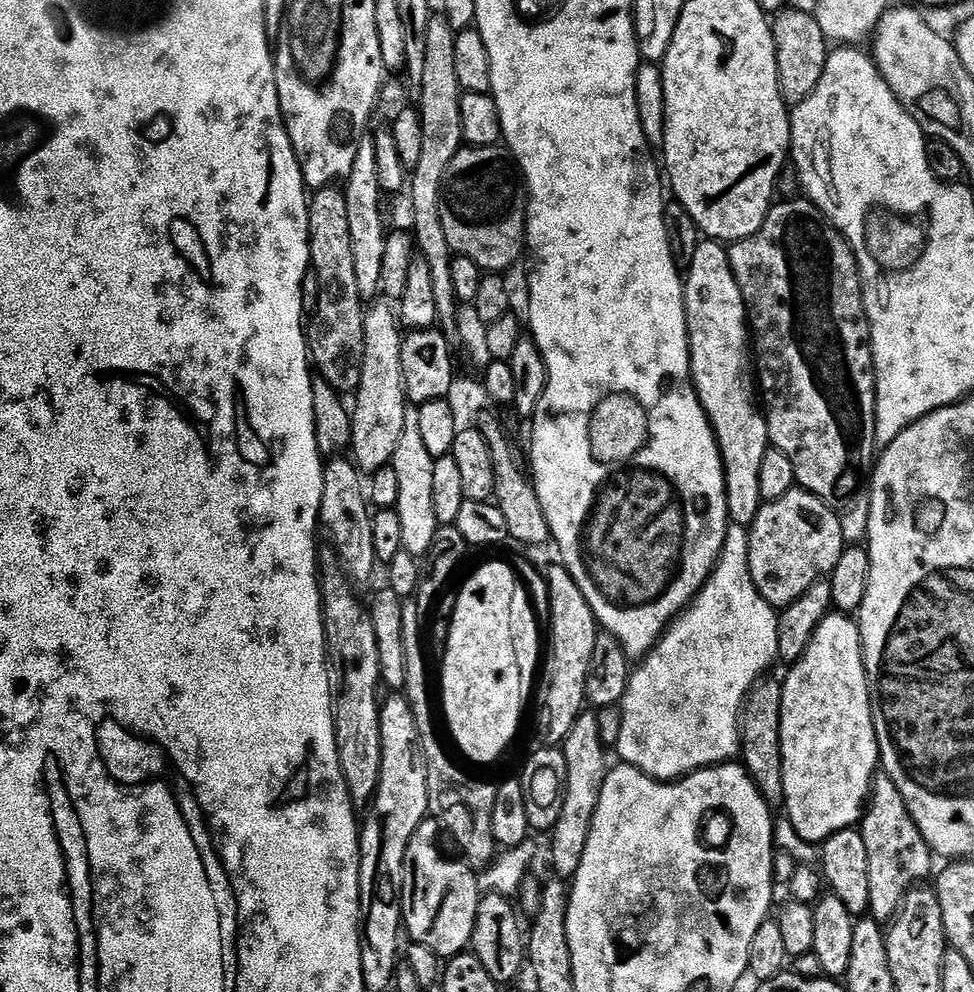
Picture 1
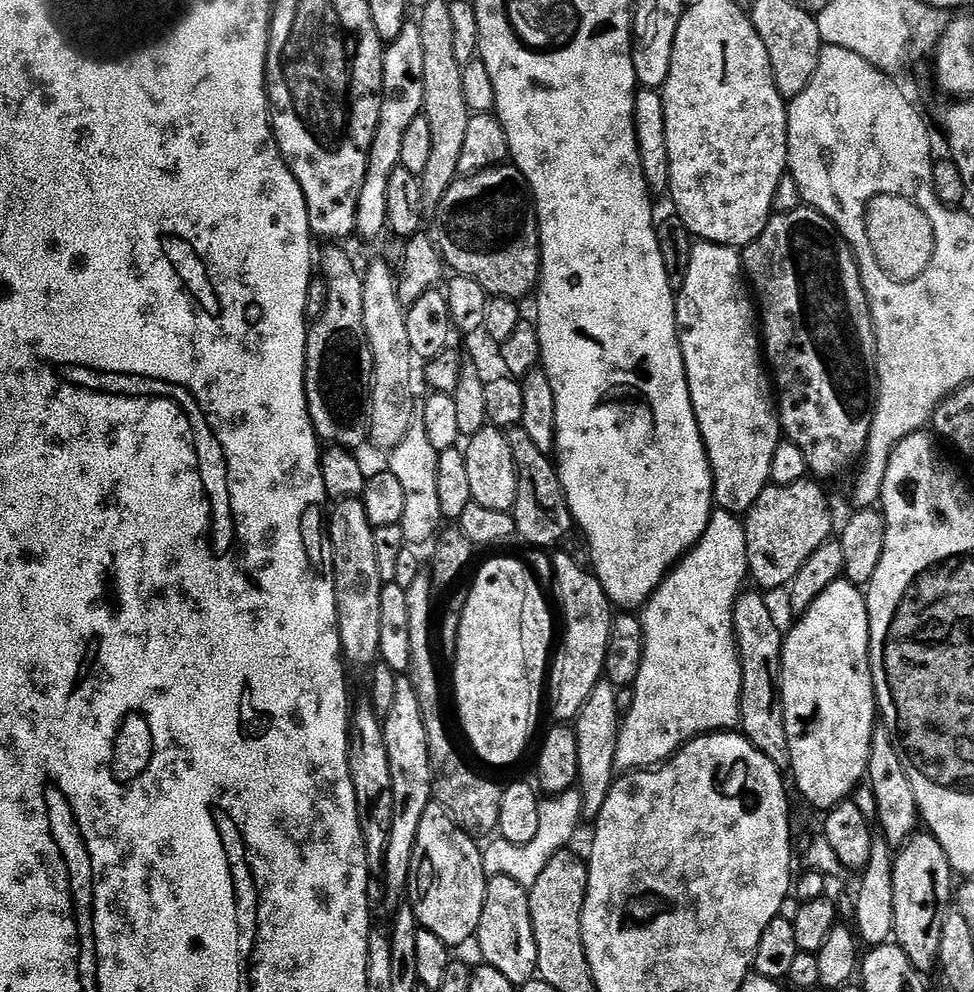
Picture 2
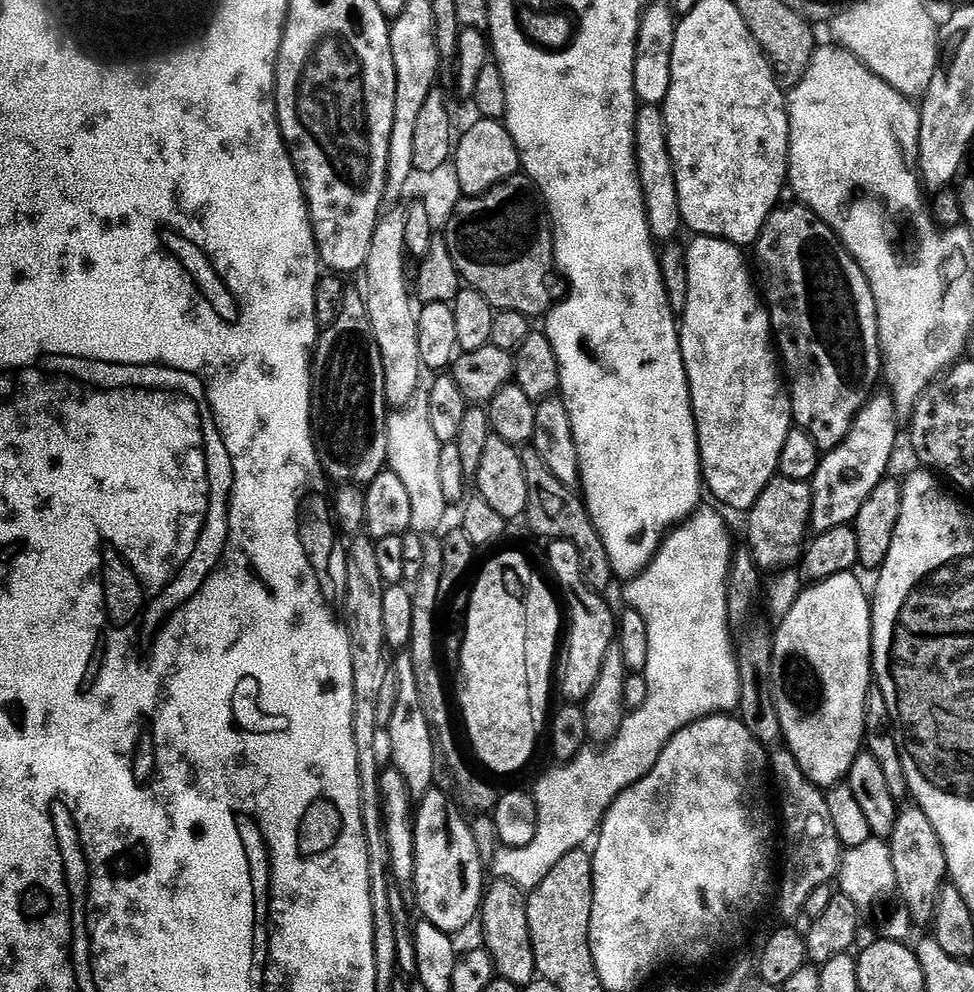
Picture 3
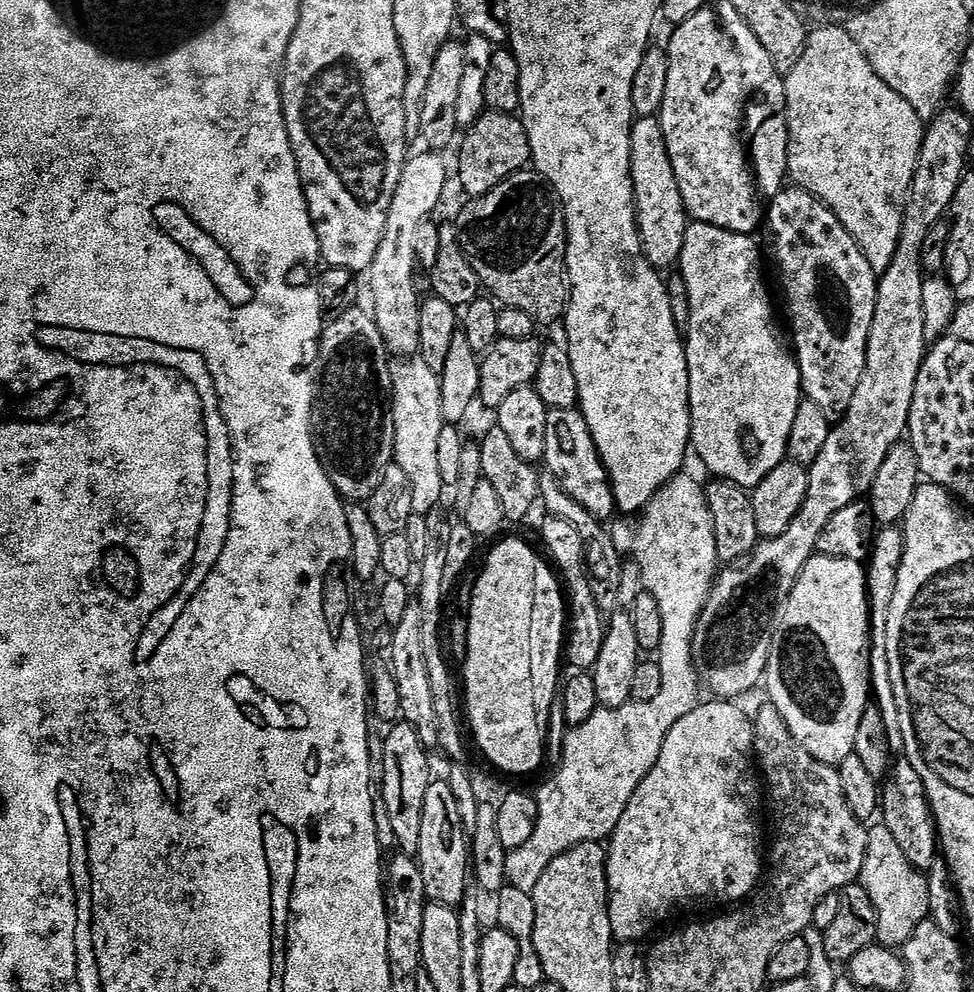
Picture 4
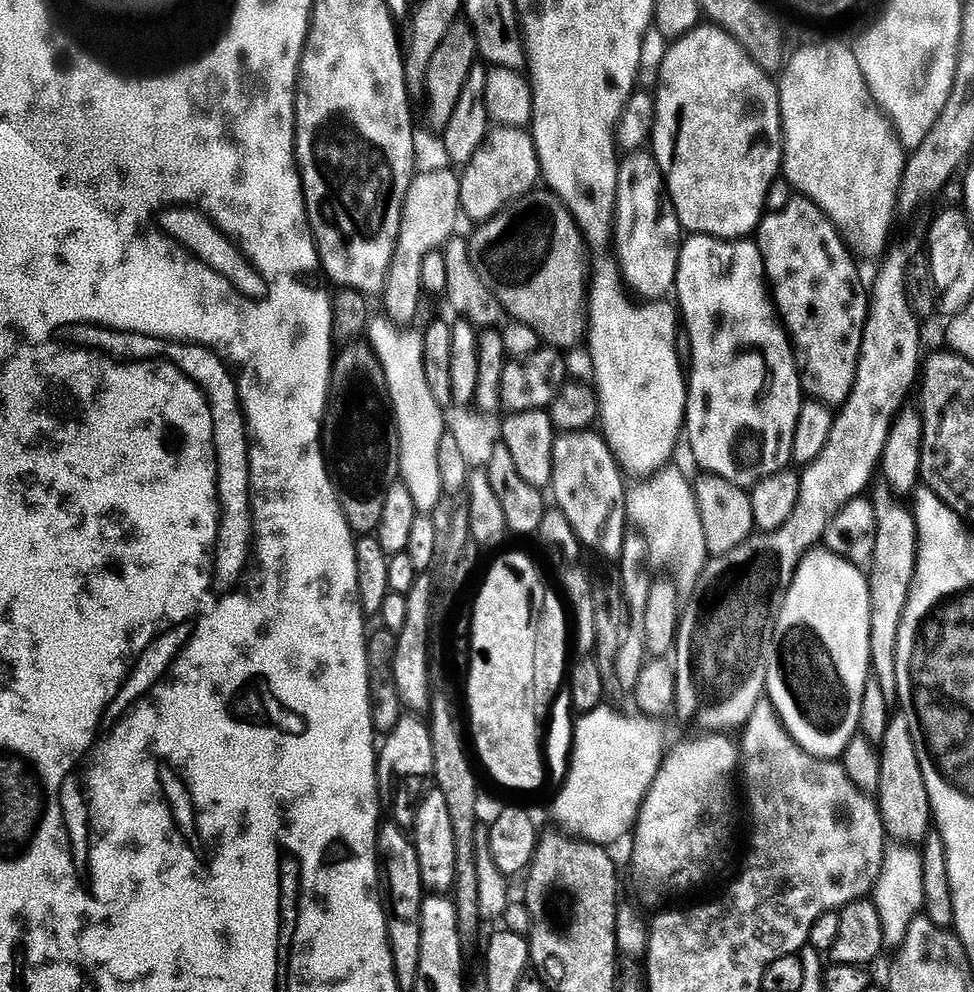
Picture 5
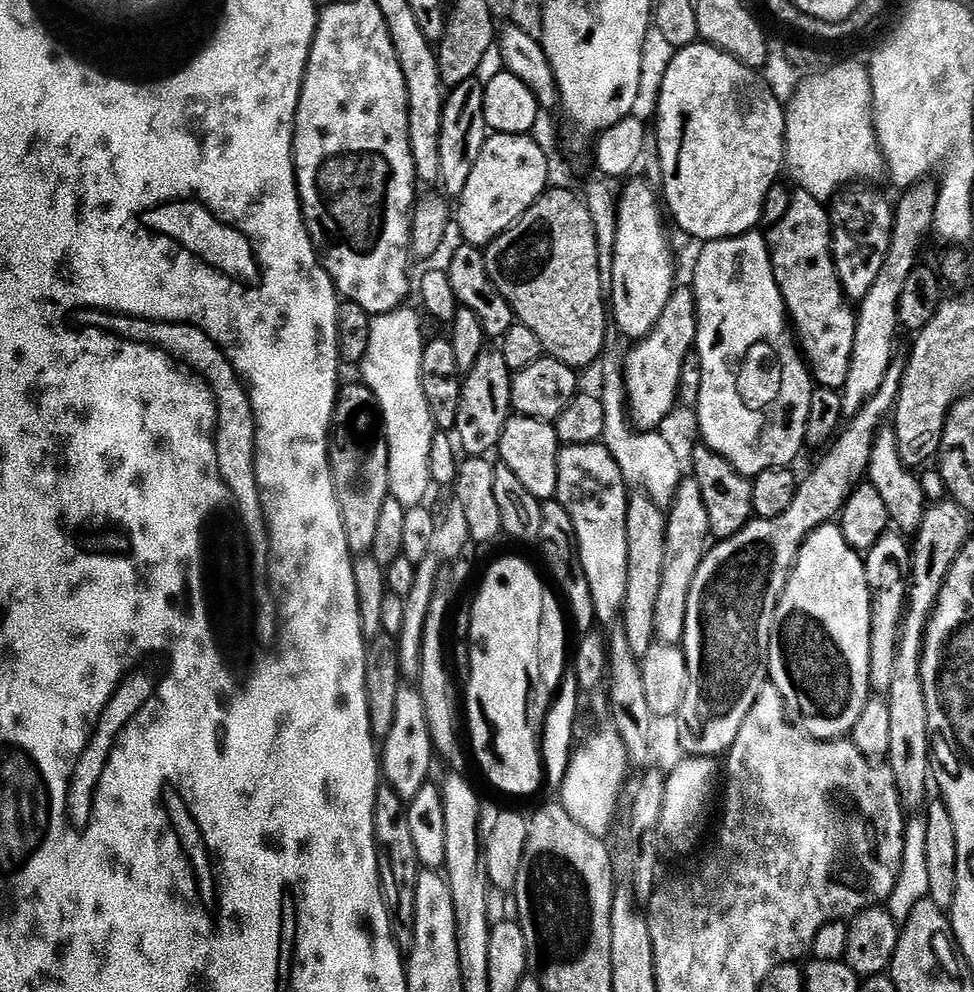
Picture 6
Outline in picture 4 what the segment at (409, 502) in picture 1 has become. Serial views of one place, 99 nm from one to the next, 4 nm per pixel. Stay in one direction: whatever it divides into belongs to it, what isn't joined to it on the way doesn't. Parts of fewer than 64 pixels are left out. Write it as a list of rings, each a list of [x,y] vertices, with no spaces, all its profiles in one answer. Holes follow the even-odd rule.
[[[422,362],[413,372],[399,377],[394,388],[394,403],[390,408],[394,426],[394,463],[406,474],[412,487],[412,511],[426,516],[441,503],[440,495],[446,492],[442,473],[438,471],[438,434],[446,427],[442,418],[442,392],[440,377]]]

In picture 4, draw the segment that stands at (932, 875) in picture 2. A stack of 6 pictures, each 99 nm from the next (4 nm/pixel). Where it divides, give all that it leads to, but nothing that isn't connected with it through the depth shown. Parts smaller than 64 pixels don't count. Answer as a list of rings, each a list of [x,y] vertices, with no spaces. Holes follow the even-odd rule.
[[[900,758],[900,761],[897,759],[889,767],[882,780],[878,808],[882,816],[884,812],[882,823],[889,828],[909,863],[919,870],[927,870],[938,856],[936,817],[932,814],[932,803],[928,801],[926,786],[922,778],[918,778],[918,770],[910,766],[907,758]]]

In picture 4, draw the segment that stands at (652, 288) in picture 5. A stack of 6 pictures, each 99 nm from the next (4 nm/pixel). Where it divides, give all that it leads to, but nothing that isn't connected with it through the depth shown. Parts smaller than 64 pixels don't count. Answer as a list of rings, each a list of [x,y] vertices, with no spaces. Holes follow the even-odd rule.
[[[633,127],[624,145],[630,149],[630,174],[636,199],[636,228],[640,231],[640,245],[652,267],[665,270],[679,261],[686,242],[690,217],[684,209],[682,190],[678,190],[678,178],[674,174],[670,154],[660,145],[655,127]]]

